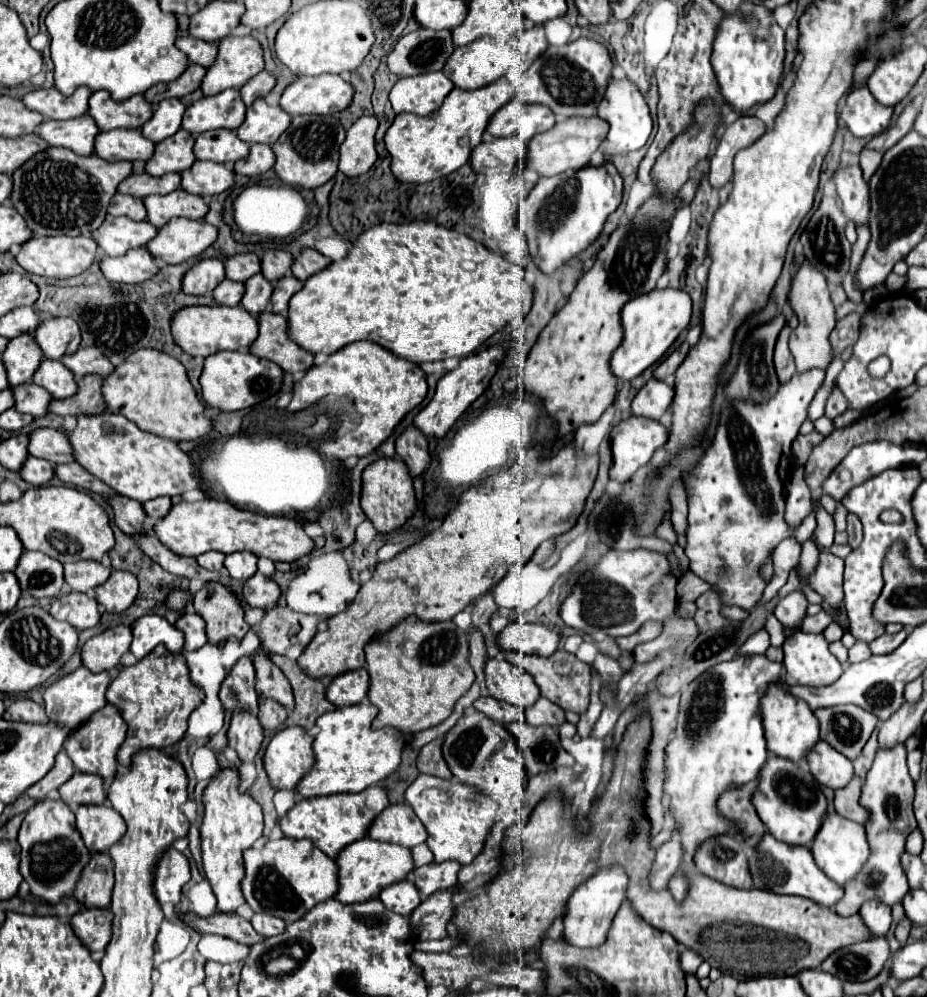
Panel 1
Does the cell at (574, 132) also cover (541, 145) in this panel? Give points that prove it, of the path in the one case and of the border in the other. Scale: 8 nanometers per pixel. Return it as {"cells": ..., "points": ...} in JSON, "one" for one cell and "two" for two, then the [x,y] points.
{"cells":"one","points":[[557,138]]}

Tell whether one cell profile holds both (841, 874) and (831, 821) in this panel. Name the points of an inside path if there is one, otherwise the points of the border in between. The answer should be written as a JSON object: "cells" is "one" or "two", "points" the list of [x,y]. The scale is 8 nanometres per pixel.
{"cells":"one","points":[[841,846]]}

